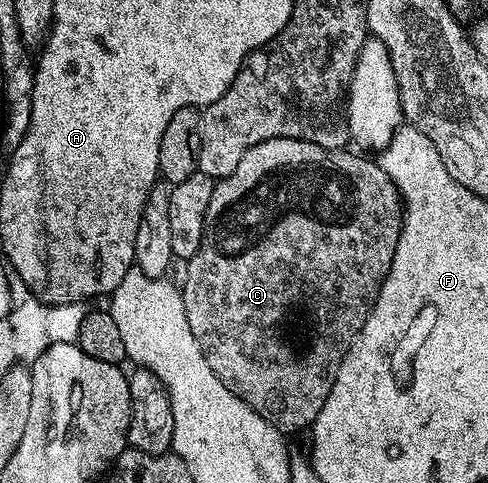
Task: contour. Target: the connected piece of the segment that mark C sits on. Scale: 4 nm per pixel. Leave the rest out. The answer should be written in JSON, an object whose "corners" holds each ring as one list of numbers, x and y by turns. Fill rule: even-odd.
{"corners":[[265,139,265,143,257,143,241,155,241,163,237,163,233,175,216,180,213,199,209,199,209,211,205,211,205,231,201,235,201,247,197,247,197,255,193,255,185,263,187,278,181,281,181,292,185,303,185,319,189,319,189,331,193,331,193,339,197,339,197,347,201,347,201,355,205,355,205,363,213,367,213,375,237,395,261,419,273,423,285,435,292,435,298,429,306,430,317,419,321,407,325,407,325,399,335,382,335,376,343,356,349,351,355,336,361,331,365,319,375,306,377,295,383,286,383,280,389,275,389,267,393,263,393,255,397,251,399,233,403,230,403,206,399,196,399,188,392,183,389,175,379,166,378,160,360,155,358,152,342,149,326,149,317,147,317,143,309,143,305,139],[294,309,300,309,311,316,315,324,315,334,311,337,311,354,307,361,295,361,295,353,283,334,279,324]]}

